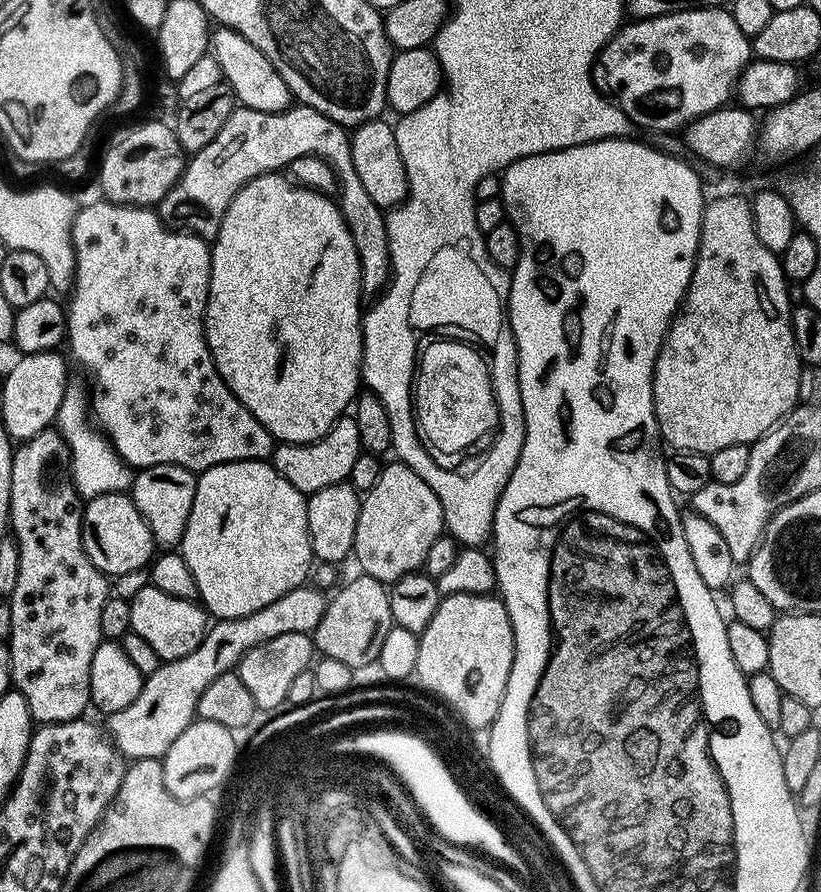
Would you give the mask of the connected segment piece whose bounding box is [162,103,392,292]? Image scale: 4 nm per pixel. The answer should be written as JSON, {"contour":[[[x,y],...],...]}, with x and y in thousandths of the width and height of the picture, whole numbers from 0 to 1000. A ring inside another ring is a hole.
{"contour":[[[362,115],[343,126],[284,120],[270,146],[261,150],[261,159],[238,170],[228,180],[219,202],[200,221],[199,232],[210,233],[211,240],[224,247],[230,246],[230,257],[244,258],[253,242],[248,233],[264,233],[264,239],[270,240],[280,231],[290,213],[295,213],[295,209],[315,197],[350,189],[358,177],[373,174],[390,175],[407,191],[414,239],[419,241],[419,248],[429,263],[431,280],[436,280],[440,324],[459,323],[462,327],[467,327],[473,322],[477,307],[469,234],[459,231],[456,222],[446,217],[436,201],[436,191],[431,191],[429,158],[420,140],[397,132],[397,128],[374,121],[371,117]]]}

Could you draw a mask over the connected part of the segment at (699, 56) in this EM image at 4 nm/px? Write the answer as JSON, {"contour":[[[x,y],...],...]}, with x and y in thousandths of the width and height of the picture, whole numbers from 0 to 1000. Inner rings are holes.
{"contour":[[[851,9],[761,26],[726,64],[721,89],[726,91],[726,98],[739,104],[770,133],[776,145],[827,149],[850,132],[865,128],[871,121],[883,120],[893,111],[899,87],[917,63],[914,41],[899,34],[890,12]]]}

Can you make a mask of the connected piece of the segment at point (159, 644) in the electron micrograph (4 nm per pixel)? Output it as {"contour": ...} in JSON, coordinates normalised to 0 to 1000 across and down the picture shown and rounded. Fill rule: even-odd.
{"contour":[[[181,657],[168,661],[168,666],[158,676],[160,707],[173,711],[173,715],[183,720],[188,733],[192,733],[196,741],[227,738],[227,733],[241,729],[246,715],[253,710],[255,687],[238,672],[212,670]]]}

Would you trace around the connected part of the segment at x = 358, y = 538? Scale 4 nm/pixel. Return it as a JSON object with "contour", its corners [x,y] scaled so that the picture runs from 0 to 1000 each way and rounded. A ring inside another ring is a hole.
{"contour":[[[486,518],[469,519],[460,531],[460,540],[448,552],[442,553],[438,562],[436,594],[431,599],[431,628],[438,631],[437,640],[445,646],[464,650],[468,656],[476,657],[492,645],[510,641],[519,630],[519,621],[524,621],[524,612],[535,601],[542,600],[538,563],[533,563],[533,554],[499,527],[499,522]]]}

